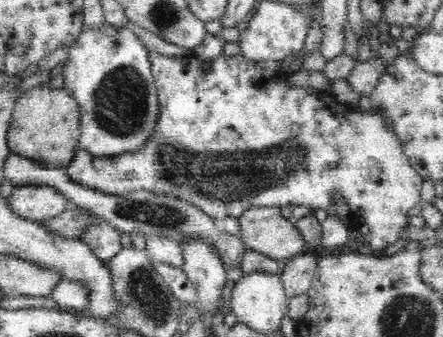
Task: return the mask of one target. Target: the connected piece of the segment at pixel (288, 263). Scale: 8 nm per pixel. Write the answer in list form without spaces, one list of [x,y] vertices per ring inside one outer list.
[[[304,253],[283,261],[282,286],[286,294],[286,306],[290,296],[308,293],[317,269],[319,253],[307,256]]]

